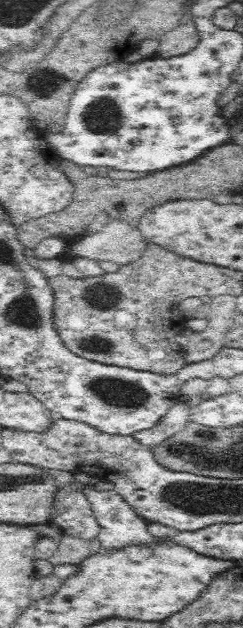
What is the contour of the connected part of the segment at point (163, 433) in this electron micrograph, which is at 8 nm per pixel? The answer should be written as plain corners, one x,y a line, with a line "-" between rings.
178,402
174,404
170,411
162,418
162,421
154,428
150,430
136,432
134,437
148,448
152,448
154,445
158,445
164,442
172,435
176,435
182,428
186,427
186,424
191,423
191,413
188,404

